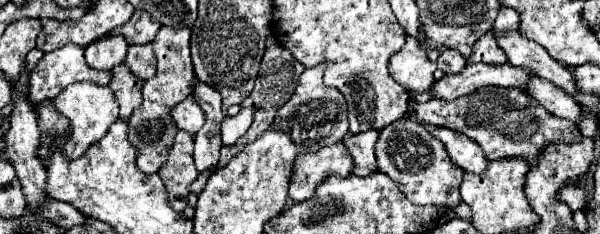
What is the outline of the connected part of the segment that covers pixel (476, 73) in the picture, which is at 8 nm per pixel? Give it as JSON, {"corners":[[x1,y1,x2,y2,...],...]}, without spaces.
{"corners":[[467,63,467,67,457,75,445,75,435,83,433,97,437,99,457,99,461,95,473,93,485,85,499,87,527,87,529,79,533,79,533,71,525,67,505,65,485,65,485,63]]}

